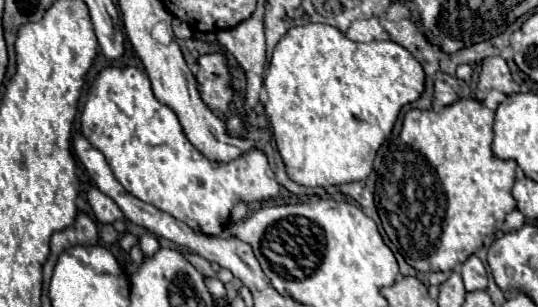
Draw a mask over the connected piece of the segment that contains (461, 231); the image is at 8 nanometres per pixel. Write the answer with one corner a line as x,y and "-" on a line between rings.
460,99
454,105
444,107
442,111
420,111
420,109
410,109
404,117
404,125
402,131
398,135
398,139
390,145
382,167
378,169
378,179
376,179
376,209
382,221
382,227
388,235
388,239
394,243
394,247
402,253
402,257
406,259
406,263
410,267
414,267
416,271
452,271
454,267
462,265
470,255
476,253
476,247
480,249
484,245
484,239
488,235
494,235
498,229
502,229
504,225
504,217
516,209
516,201
512,197
512,185
514,185
514,175
516,175
516,163
512,161
502,161
496,159
490,143
492,143
492,123
494,123
494,111
490,111
488,107
484,107
480,101
476,99

